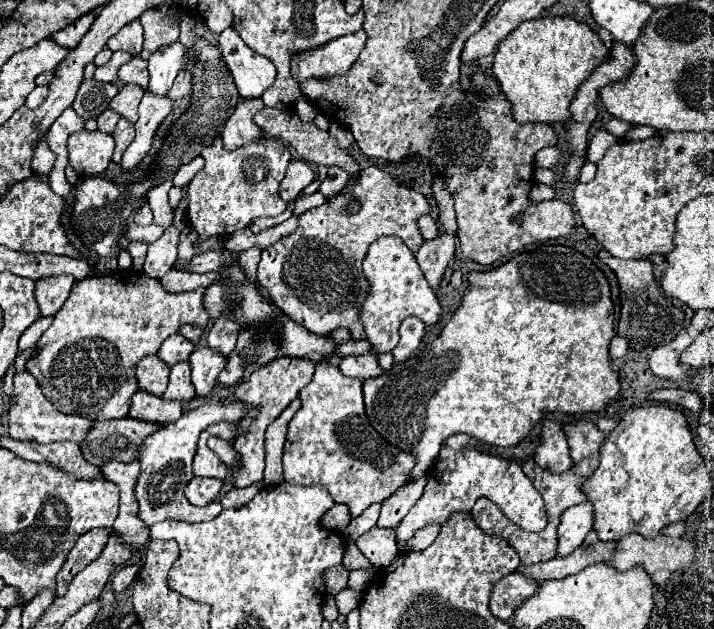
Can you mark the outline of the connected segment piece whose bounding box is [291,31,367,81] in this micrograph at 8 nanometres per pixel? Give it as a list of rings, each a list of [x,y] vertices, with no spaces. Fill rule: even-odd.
[[[355,31],[345,37],[337,37],[327,45],[299,53],[291,63],[291,75],[297,81],[307,79],[331,79],[349,71],[357,53],[365,47],[367,35],[363,31]]]

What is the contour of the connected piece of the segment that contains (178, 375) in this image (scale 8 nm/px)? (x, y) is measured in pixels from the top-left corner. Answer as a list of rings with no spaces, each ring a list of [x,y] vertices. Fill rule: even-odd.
[[[181,361],[179,365],[171,367],[169,387],[163,397],[179,401],[189,401],[195,397],[195,389],[191,389],[191,367],[187,365],[187,361]]]

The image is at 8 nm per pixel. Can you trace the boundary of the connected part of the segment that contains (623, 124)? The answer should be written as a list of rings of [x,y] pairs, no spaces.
[[[611,119],[605,129],[607,129],[609,133],[617,135],[617,137],[623,137],[631,127],[635,127],[635,125],[631,125],[631,123],[627,123],[627,121],[621,121],[621,119]]]

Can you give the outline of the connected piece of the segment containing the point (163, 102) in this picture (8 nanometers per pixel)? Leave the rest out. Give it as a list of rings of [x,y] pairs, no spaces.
[[[145,91],[143,99],[139,103],[139,119],[135,123],[137,135],[121,159],[121,167],[125,171],[135,169],[137,163],[145,157],[159,123],[169,115],[171,107],[173,107],[173,103],[167,97],[155,97],[155,93]]]

